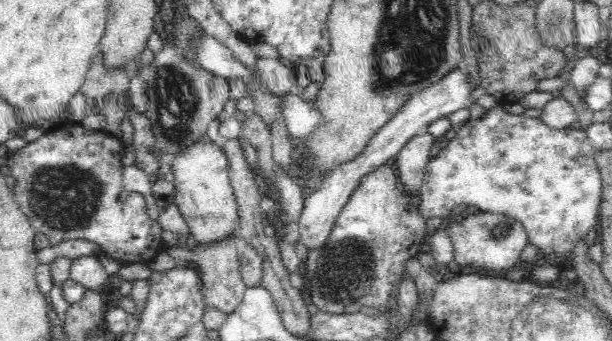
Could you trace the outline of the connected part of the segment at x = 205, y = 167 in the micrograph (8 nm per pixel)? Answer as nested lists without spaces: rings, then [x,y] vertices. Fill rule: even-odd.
[[[210,136],[201,138],[193,144],[187,144],[177,152],[179,156],[173,160],[173,174],[175,177],[174,187],[176,190],[175,204],[188,224],[190,242],[196,244],[211,244],[227,238],[229,234],[239,235],[240,218],[239,203],[235,199],[233,187],[230,183],[230,163],[222,146],[210,140]]]

